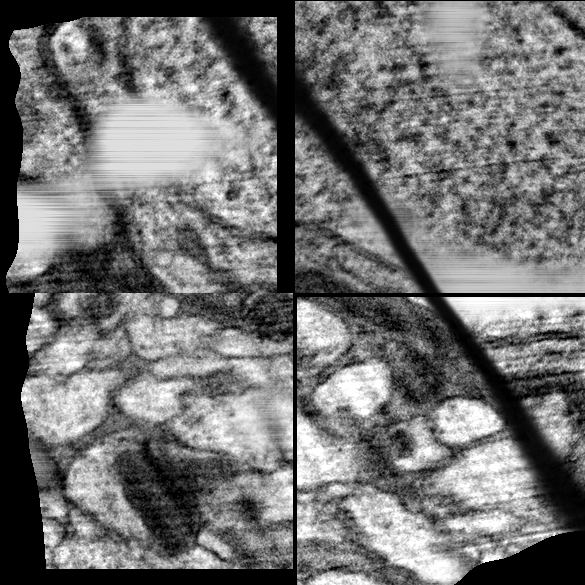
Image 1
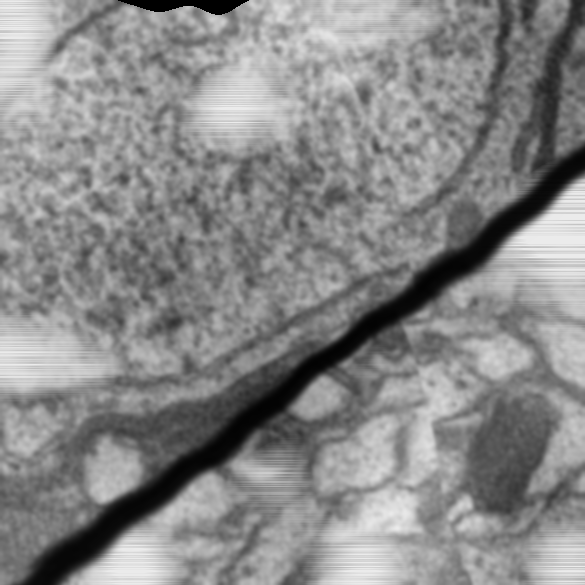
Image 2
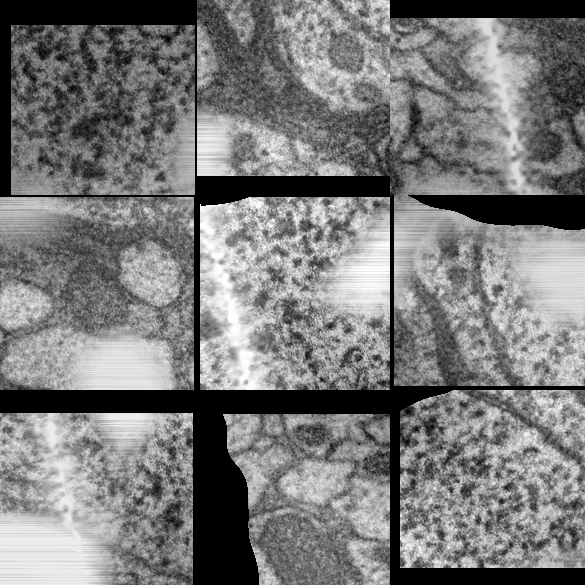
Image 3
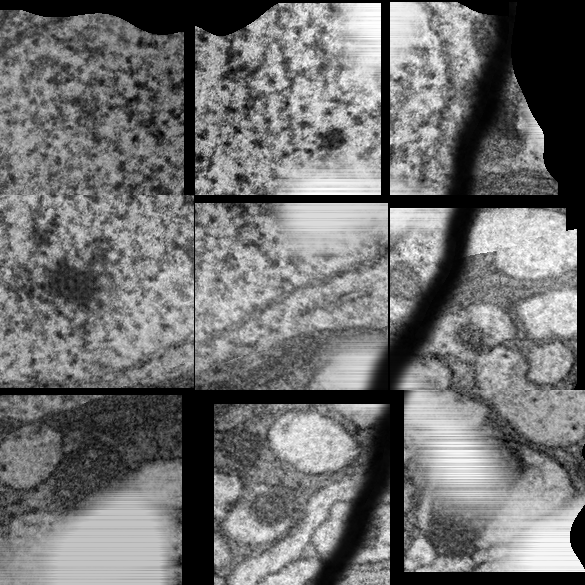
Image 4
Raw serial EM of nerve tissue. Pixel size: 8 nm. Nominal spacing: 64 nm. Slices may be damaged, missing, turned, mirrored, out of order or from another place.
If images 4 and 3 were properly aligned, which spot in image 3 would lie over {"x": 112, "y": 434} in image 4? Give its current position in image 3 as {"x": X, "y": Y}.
{"x": 74, "y": 254}

